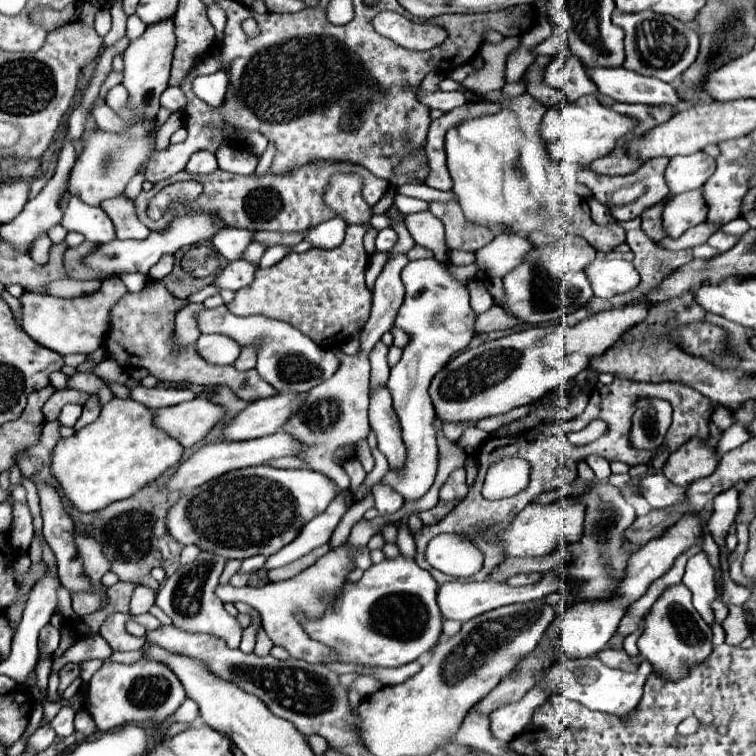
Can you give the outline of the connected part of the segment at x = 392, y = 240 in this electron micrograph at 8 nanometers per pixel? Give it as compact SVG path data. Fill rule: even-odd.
M391 227L379 231L379 235L377 235L377 251L389 251L389 249L393 249L395 243L397 243L397 233Z

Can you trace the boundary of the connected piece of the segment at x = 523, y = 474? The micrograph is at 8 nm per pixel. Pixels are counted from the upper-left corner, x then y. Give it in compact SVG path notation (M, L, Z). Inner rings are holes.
M509 457L489 467L483 485L483 497L485 499L513 497L527 485L529 485L529 463L517 457Z

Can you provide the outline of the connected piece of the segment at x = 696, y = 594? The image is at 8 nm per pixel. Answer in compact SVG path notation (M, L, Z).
M701 551L701 553L697 553L697 555L693 555L693 557L689 558L682 578L682 582L685 583L685 585L689 587L689 591L693 593L693 607L699 611L699 615L701 615L709 625L715 621L709 603L711 603L713 599L717 599L713 575L715 575L715 569L709 565L707 555Z

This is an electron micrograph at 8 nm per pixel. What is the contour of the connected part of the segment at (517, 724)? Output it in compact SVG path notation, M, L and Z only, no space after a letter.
M531 689L531 691L527 691L527 695L521 701L493 711L489 715L493 737L497 737L499 741L505 741L505 743L513 741L531 723L533 711L539 705L543 705L547 699L549 699L549 695L543 693L541 689Z

